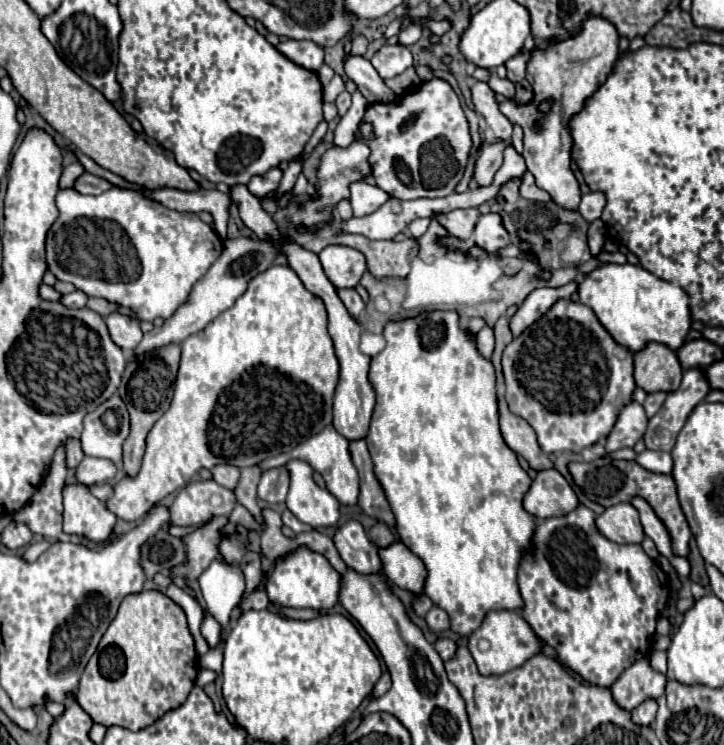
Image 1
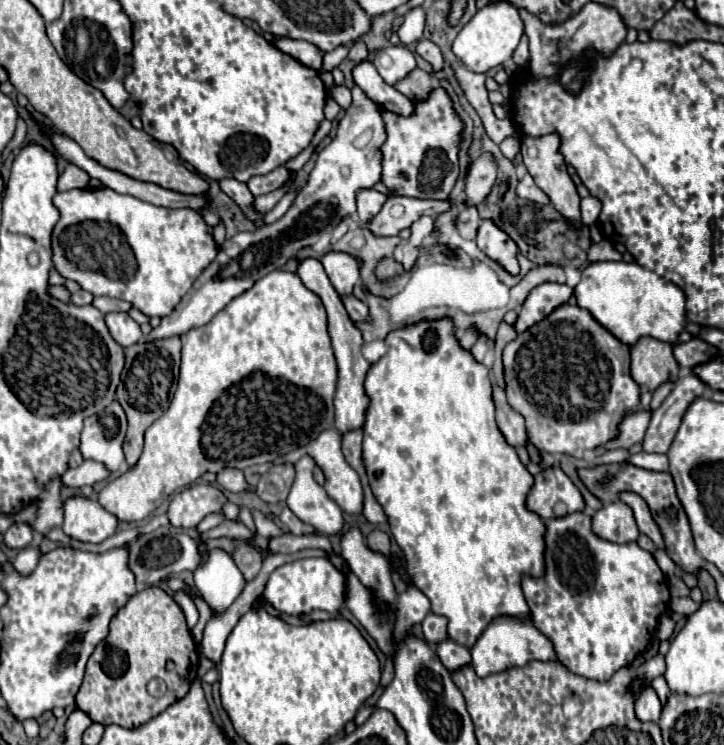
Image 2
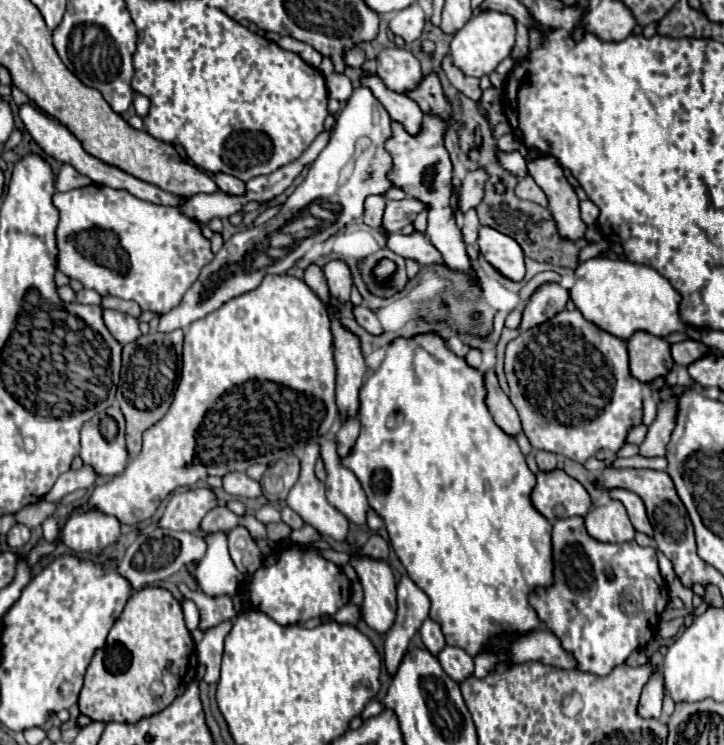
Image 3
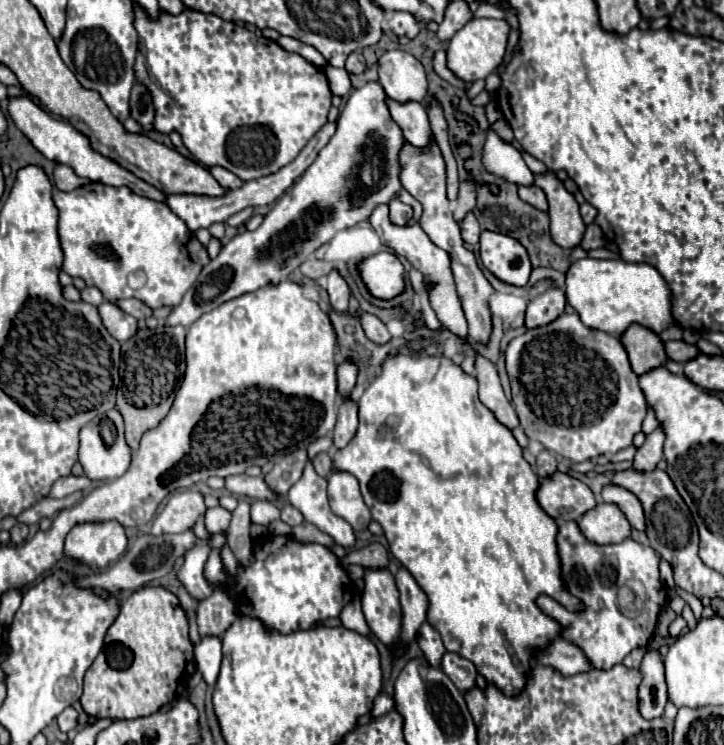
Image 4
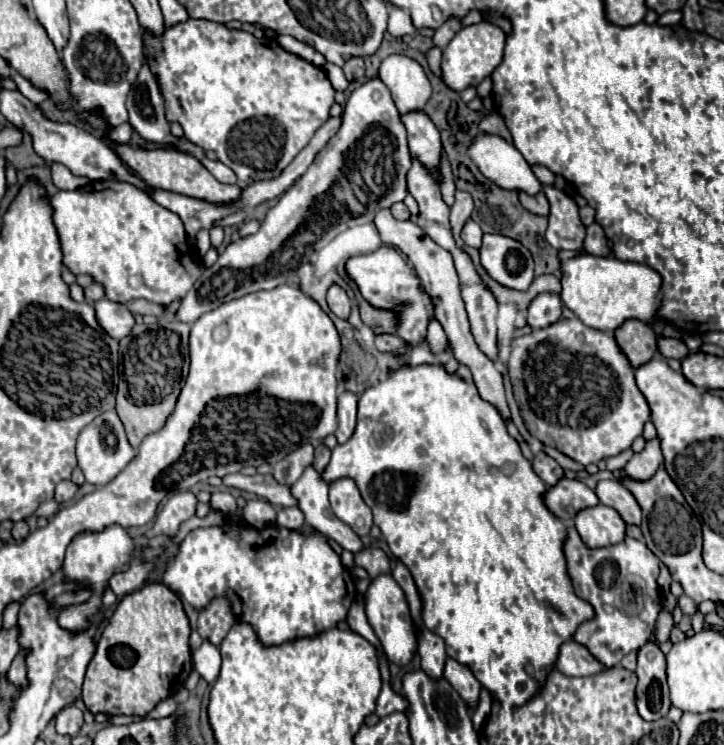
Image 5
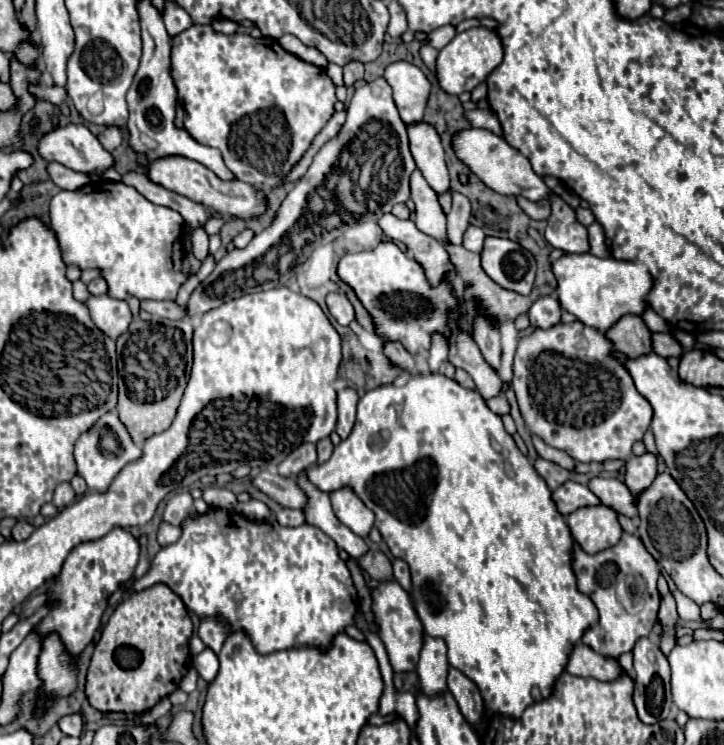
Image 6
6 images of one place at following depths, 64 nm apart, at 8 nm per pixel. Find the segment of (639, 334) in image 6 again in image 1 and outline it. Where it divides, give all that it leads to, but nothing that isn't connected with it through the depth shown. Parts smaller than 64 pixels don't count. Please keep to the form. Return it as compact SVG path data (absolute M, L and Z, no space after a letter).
M648 344L634 356L634 380L644 392L670 392L680 386L682 366L664 344Z

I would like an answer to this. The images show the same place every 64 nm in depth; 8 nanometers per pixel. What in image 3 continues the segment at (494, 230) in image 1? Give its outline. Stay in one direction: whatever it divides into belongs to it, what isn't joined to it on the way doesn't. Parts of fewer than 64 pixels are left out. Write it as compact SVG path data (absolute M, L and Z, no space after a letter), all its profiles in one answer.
M480 226L478 236L480 254L506 278L522 280L524 278L524 252L510 236L496 232L494 228Z

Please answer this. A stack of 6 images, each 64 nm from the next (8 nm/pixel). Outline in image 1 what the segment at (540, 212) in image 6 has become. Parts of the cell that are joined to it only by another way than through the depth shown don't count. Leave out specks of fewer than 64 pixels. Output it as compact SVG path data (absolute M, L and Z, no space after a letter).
M526 172L524 178L522 178L520 194L522 194L524 198L528 198L528 200L538 200L538 202L548 202L548 200L550 200L548 192L544 192L542 188L536 186L536 180L534 180L534 176L532 176L530 172Z

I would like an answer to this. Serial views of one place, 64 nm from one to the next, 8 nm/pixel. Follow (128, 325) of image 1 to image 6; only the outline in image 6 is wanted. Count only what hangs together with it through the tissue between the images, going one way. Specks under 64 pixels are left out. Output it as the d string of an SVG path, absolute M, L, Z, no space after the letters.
M90 296L88 300L90 316L94 324L112 340L122 336L128 330L128 324L132 322L132 312L124 300L104 296Z

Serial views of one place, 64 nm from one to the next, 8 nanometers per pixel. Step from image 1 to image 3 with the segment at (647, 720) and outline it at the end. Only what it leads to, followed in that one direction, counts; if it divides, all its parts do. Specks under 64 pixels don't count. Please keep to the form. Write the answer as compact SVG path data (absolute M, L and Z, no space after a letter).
M654 674L650 678L650 682L644 686L642 696L640 696L640 704L638 704L638 714L642 718L660 718L660 708L662 708L662 688L664 688L664 680L662 674Z

